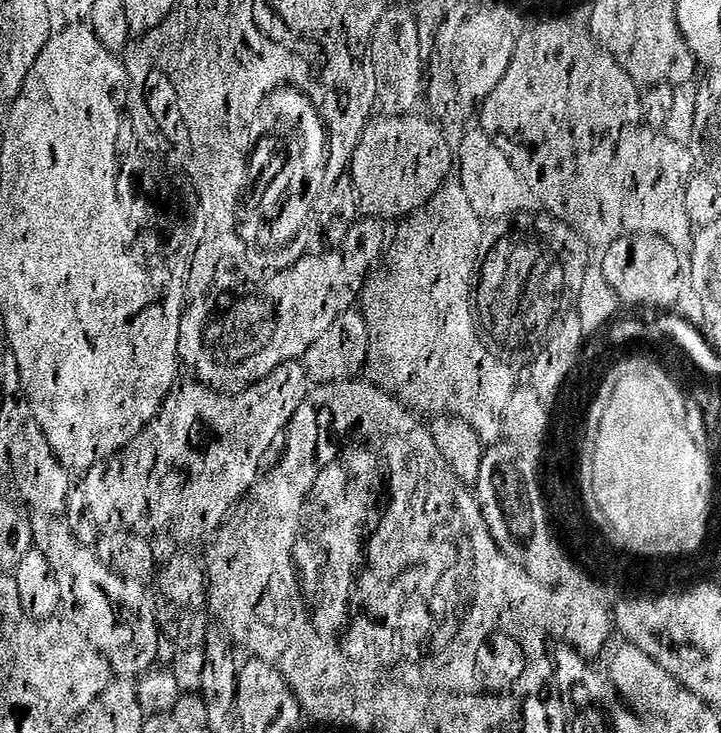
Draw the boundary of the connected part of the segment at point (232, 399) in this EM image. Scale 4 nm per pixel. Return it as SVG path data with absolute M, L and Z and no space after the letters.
M300 362L278 366L278 370L271 372L265 380L259 380L253 388L247 388L245 392L237 392L235 394L216 392L213 388L207 388L205 384L199 382L191 383L181 383L179 386L173 388L171 394L164 399L164 404L160 407L160 413L121 452L116 453L112 459L105 460L103 464L94 466L83 477L84 485L82 485L82 491L86 502L90 506L90 514L94 514L94 522L98 522L101 533L133 532L139 536L149 538L169 536L170 539L177 540L180 544L192 544L195 540L205 539L204 541L207 541L209 537L220 531L225 521L233 515L237 505L247 497L248 493L251 492L256 484L256 481L260 479L262 475L260 463L263 462L264 455L275 446L276 439L279 436L281 439L287 433L288 425L291 424L294 414L302 406L302 402L310 391L308 371L304 369L303 363Z

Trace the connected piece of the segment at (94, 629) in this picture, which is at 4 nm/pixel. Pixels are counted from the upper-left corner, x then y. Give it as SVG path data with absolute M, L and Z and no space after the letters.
M37 512L30 521L32 543L39 552L46 554L54 575L58 578L58 587L62 589L62 608L67 619L71 620L75 628L80 629L83 636L90 642L90 646L94 646L94 650L98 650L108 659L108 664L117 677L136 680L145 673L153 671L154 664L152 663L160 652L162 637L160 628L156 624L154 600L148 597L149 589L143 584L130 582L110 571L96 555L95 548L82 546L82 542L78 542L78 538L70 534L67 519L53 518Z

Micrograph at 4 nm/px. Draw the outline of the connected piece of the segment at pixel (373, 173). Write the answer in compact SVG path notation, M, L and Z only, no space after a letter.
M380 114L368 121L360 145L352 156L350 175L356 184L359 207L363 211L365 208L369 217L385 221L395 216L411 217L432 199L432 195L451 177L448 176L451 172L453 175L453 145L452 148L448 145L445 129L428 120L423 120L420 114Z

